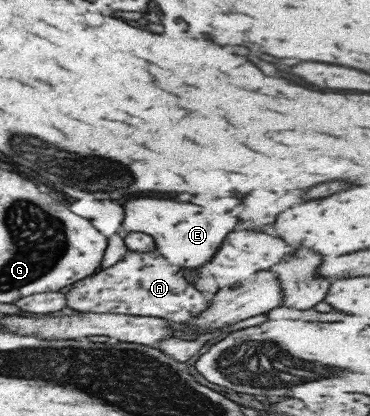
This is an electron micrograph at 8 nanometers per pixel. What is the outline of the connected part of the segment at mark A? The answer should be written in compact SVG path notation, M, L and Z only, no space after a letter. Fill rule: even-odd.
M155 251L130 252L118 260L113 266L97 270L95 273L73 282L71 289L66 294L66 308L71 308L77 313L95 312L109 314L124 314L131 316L152 316L171 322L189 322L196 314L203 312L210 300L205 300L201 292L192 284L186 282L181 271L175 270Z

